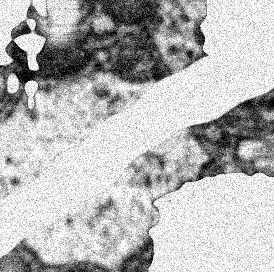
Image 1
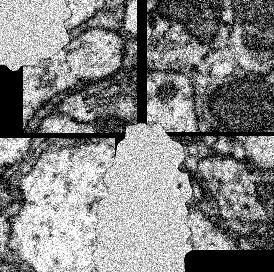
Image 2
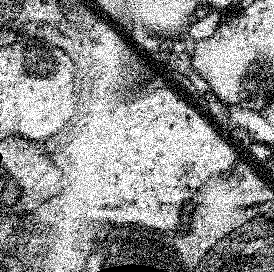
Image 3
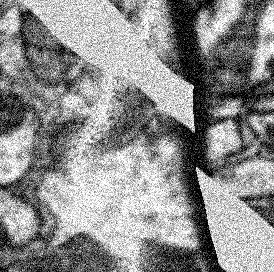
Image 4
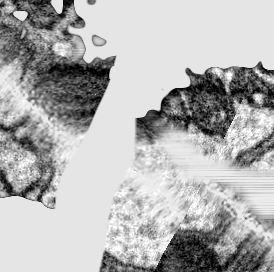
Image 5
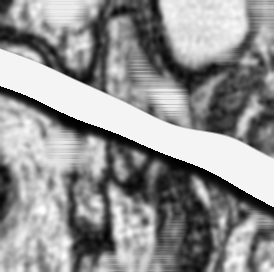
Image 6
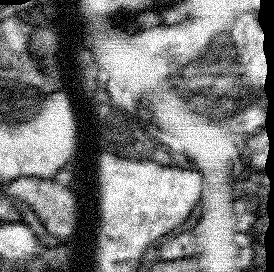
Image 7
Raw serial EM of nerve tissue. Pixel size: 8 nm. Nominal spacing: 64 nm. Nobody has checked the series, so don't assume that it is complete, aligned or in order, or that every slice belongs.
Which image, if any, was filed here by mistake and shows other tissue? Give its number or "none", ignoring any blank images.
6

